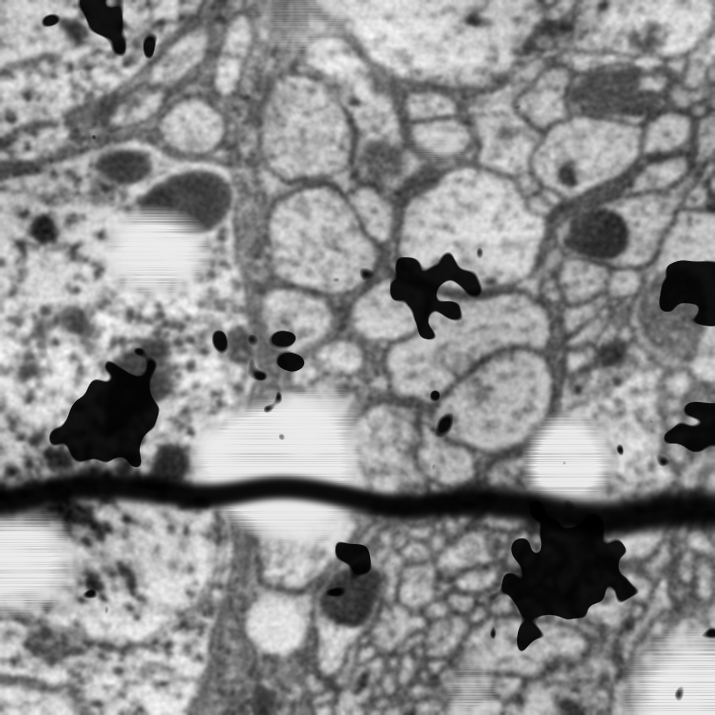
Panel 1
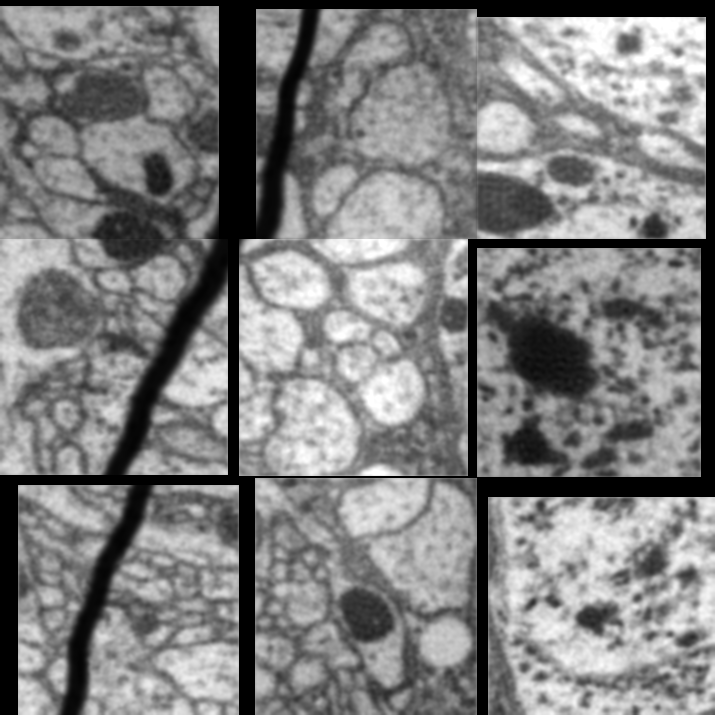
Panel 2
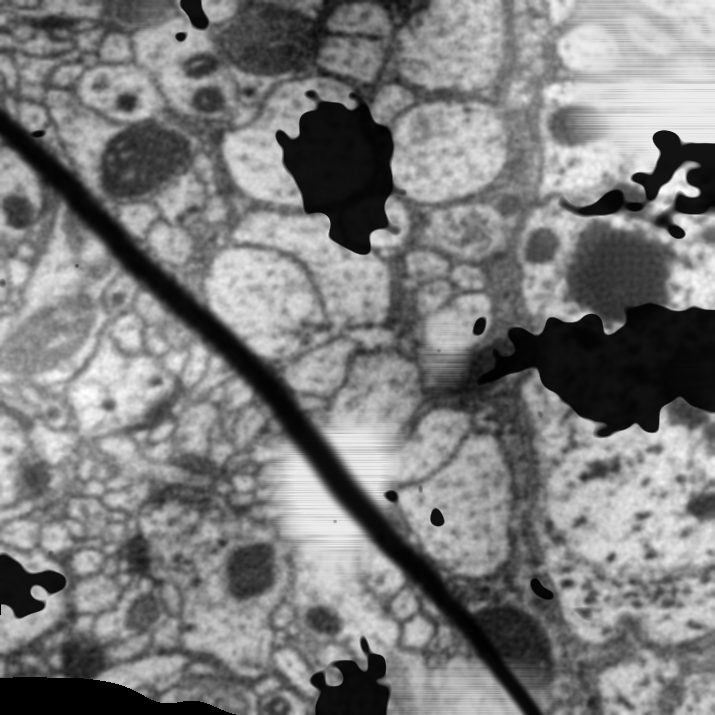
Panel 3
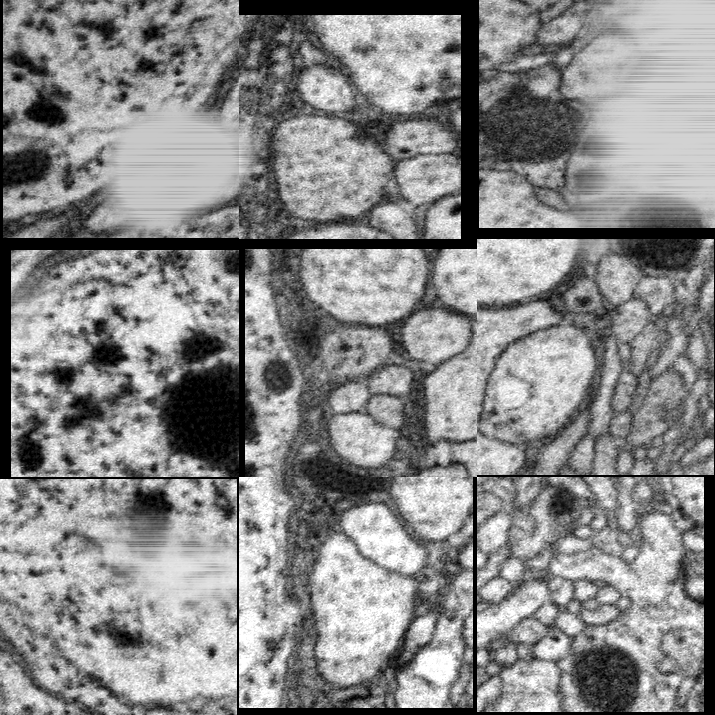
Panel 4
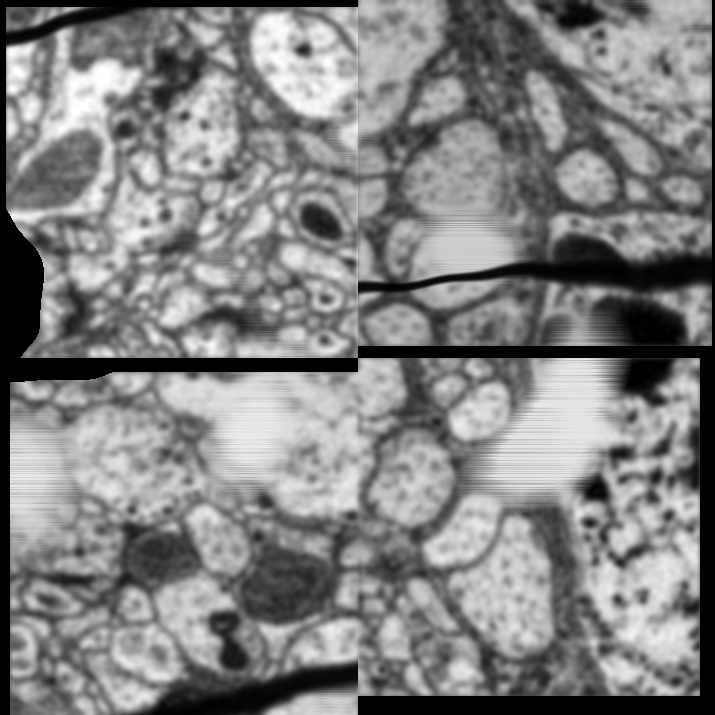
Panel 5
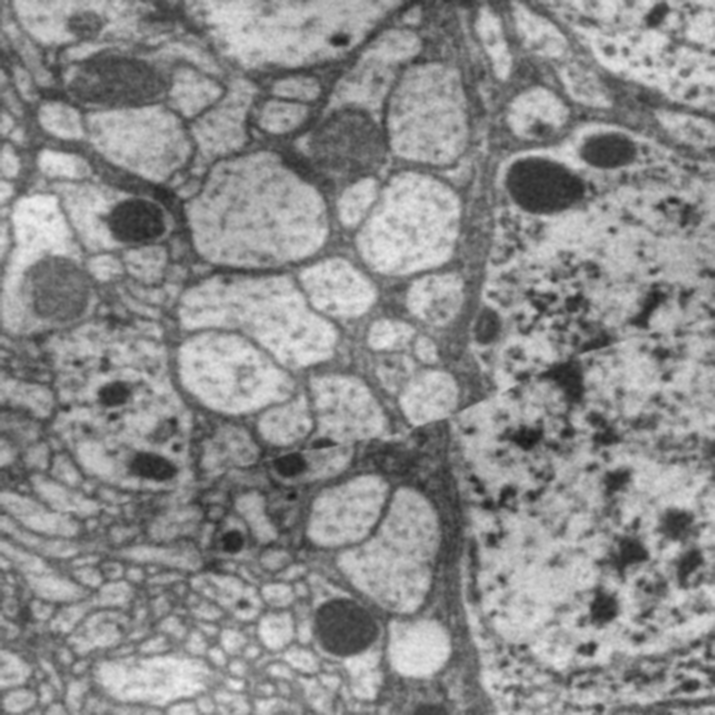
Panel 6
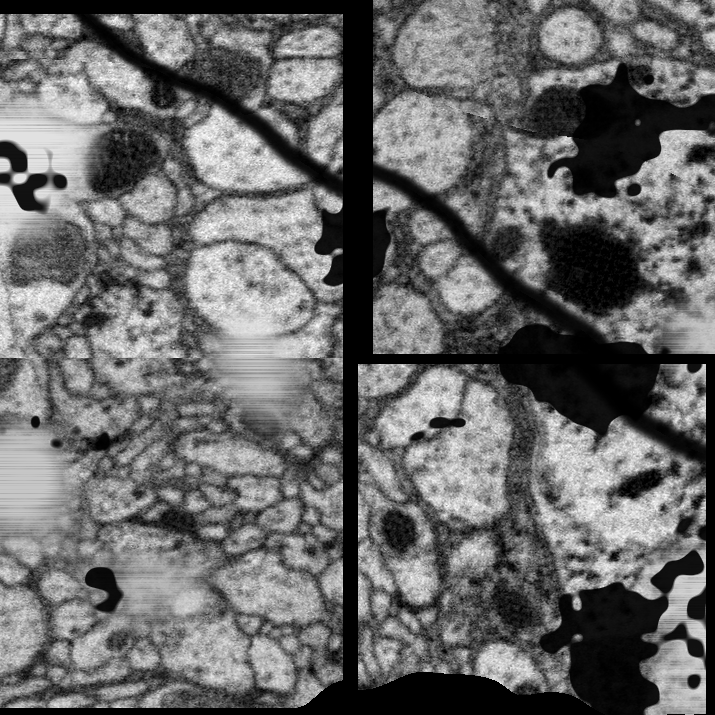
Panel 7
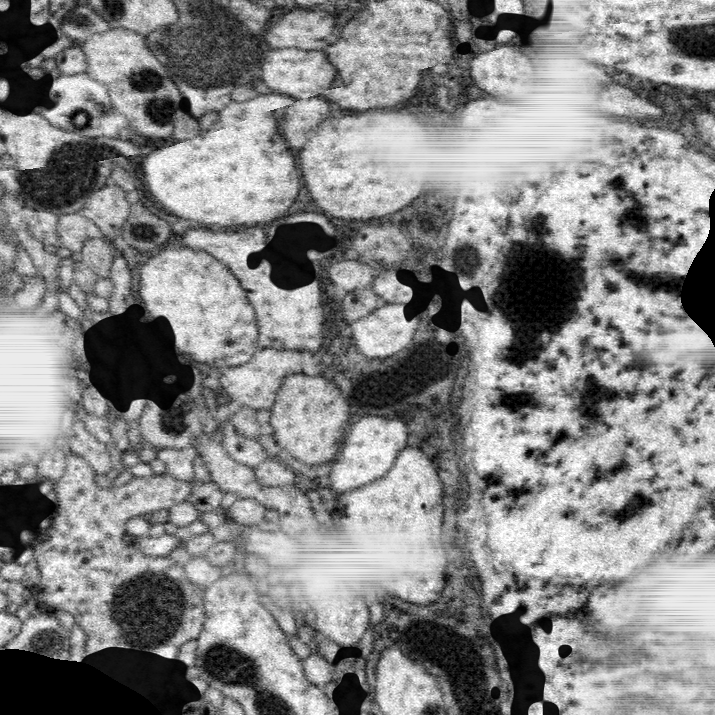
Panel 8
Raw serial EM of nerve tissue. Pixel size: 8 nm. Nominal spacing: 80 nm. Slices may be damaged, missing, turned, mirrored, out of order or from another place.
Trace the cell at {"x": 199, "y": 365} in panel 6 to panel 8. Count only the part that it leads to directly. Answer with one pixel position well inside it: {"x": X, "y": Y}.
{"x": 195, "y": 306}

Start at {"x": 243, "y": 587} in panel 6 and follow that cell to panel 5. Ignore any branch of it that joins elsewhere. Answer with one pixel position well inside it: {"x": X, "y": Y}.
{"x": 324, "y": 298}

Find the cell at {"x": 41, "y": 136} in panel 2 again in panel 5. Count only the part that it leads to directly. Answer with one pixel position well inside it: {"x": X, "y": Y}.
{"x": 133, "y": 605}

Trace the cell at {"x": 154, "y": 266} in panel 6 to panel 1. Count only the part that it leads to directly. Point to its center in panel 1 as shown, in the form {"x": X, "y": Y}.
{"x": 579, "y": 281}

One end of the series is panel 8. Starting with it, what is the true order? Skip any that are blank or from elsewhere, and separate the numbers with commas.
8, 4, 3, 5, 7, 2, 1, 6

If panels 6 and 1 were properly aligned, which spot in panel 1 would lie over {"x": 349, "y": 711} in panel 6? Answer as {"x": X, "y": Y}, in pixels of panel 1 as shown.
{"x": 347, "y": 687}

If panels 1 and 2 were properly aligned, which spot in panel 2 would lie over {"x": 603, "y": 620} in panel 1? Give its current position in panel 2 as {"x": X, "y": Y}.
{"x": 104, "y": 647}

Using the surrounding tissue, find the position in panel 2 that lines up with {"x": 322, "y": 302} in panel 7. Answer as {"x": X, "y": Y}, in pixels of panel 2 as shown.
{"x": 269, "y": 379}

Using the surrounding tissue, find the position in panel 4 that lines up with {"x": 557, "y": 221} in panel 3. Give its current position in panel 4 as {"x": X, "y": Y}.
{"x": 267, "y": 355}

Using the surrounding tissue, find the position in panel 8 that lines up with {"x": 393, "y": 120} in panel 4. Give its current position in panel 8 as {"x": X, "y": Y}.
{"x": 324, "y": 12}

